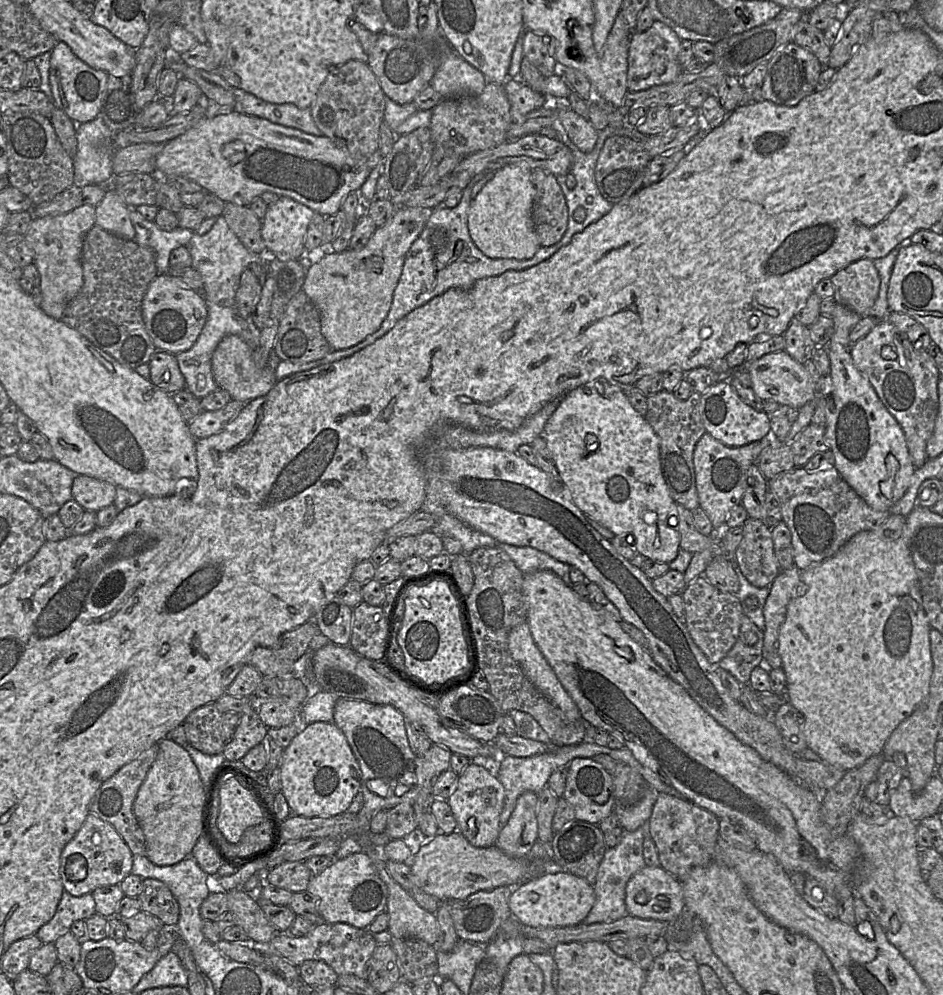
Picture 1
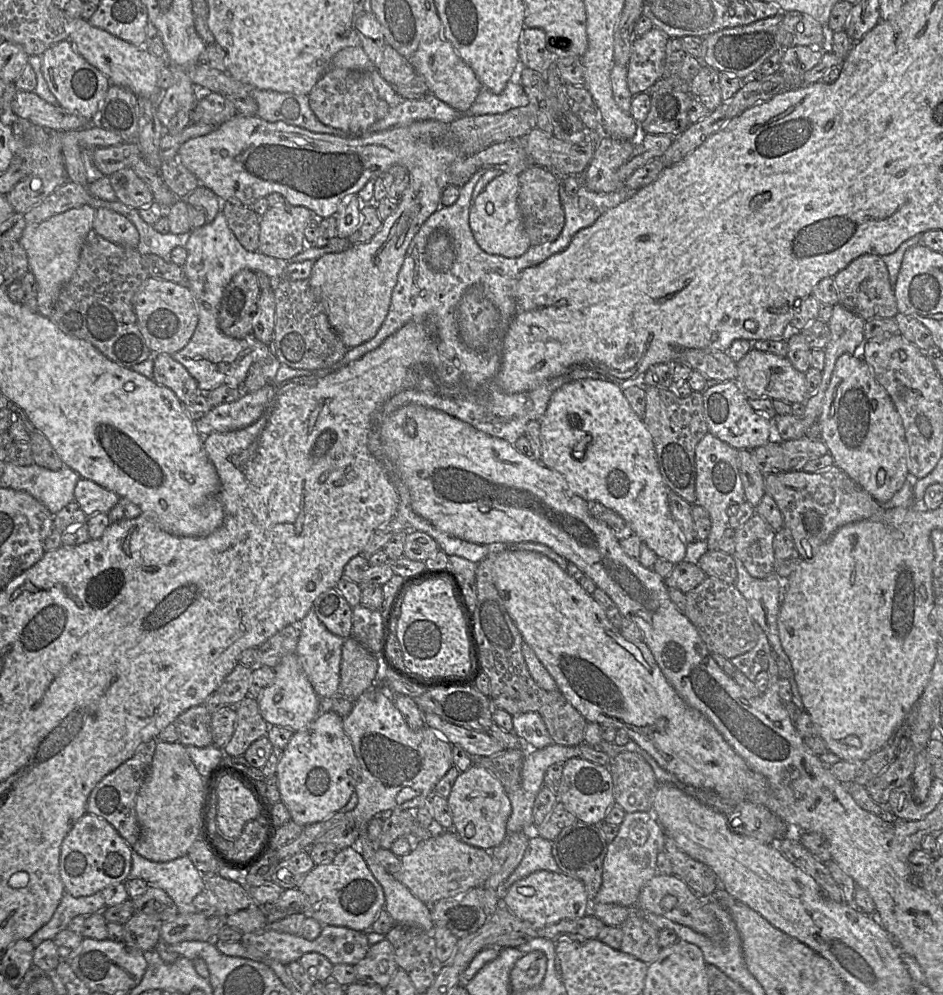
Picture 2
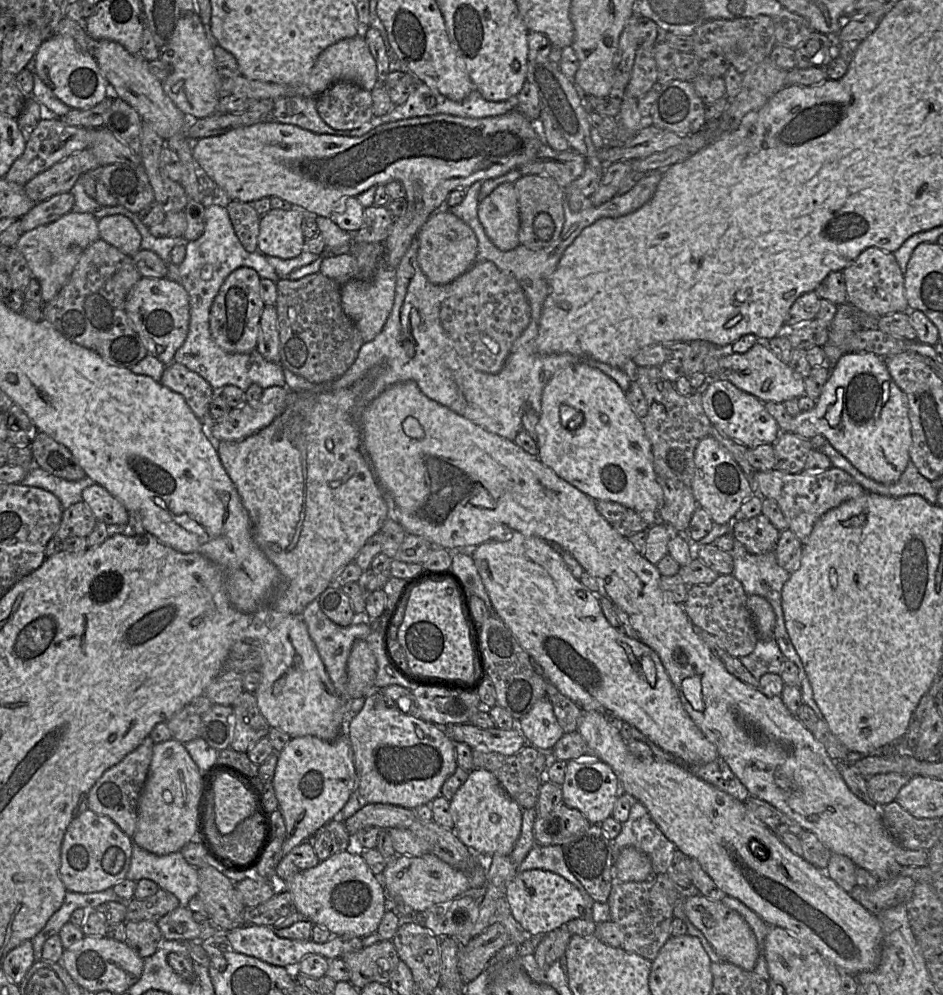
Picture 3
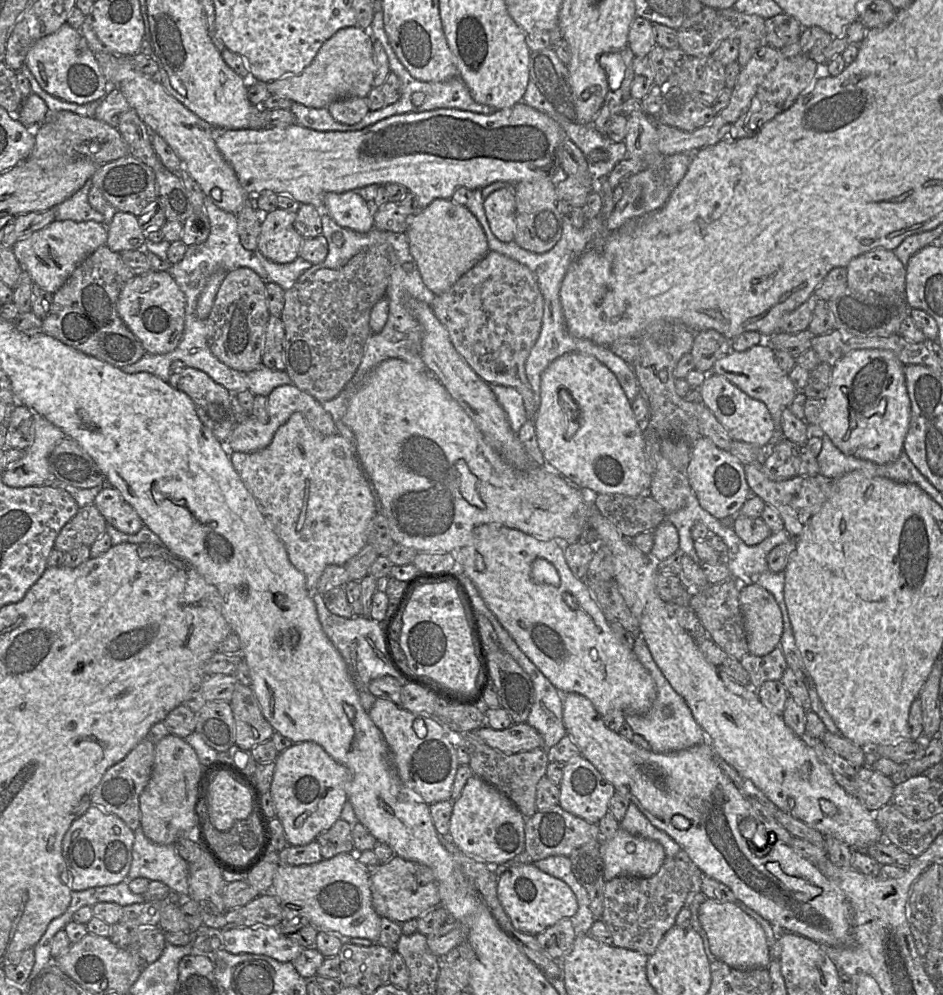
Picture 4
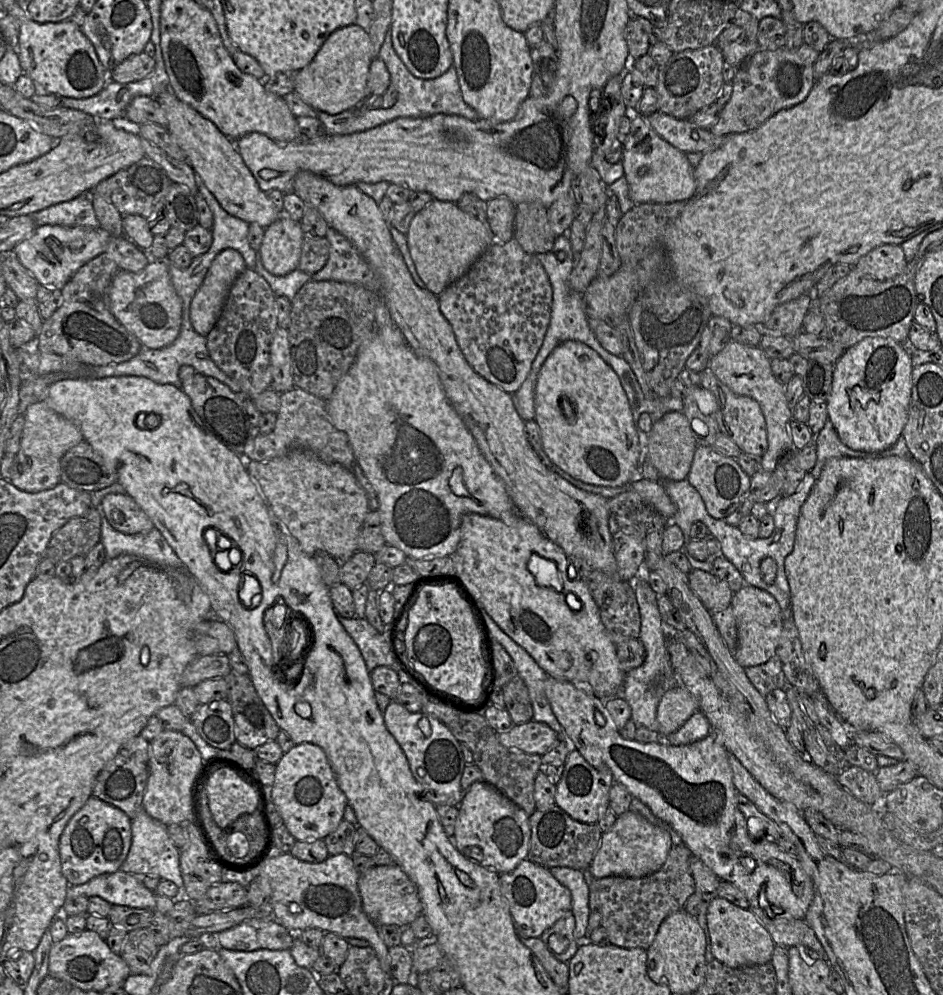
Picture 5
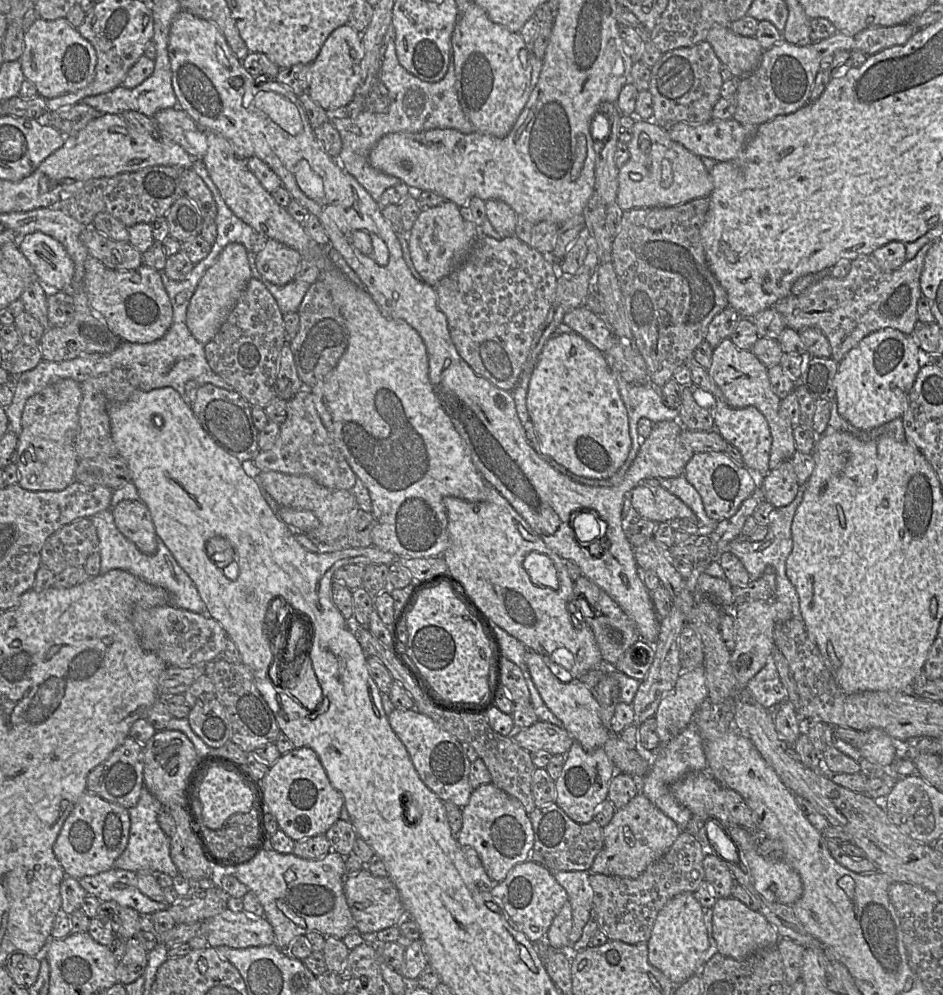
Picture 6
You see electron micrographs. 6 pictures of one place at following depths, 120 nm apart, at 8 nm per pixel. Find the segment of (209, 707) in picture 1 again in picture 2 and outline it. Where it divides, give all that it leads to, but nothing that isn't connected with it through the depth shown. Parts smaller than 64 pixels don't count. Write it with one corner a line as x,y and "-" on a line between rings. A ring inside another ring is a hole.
204,704
191,707
174,721
178,732
178,742
184,746
207,747
213,744
212,714

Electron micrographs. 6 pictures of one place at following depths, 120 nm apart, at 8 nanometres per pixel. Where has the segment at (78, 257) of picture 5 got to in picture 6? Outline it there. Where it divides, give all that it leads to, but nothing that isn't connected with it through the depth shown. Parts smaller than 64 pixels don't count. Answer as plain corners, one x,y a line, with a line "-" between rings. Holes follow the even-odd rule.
33,232
19,237
17,244
45,287
70,293
74,264
58,240
43,232

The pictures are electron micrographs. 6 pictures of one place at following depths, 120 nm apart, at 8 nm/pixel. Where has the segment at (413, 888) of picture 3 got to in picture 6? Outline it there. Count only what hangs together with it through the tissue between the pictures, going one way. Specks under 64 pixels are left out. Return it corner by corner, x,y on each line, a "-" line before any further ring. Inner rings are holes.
367,867
345,879
344,893
355,927
361,934
377,934
381,930
398,926
407,915
400,893
390,877
374,876

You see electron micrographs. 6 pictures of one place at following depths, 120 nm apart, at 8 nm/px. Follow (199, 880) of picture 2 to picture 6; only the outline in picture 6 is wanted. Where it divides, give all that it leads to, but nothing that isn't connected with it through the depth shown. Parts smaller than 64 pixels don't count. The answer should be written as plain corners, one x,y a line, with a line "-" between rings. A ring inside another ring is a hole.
144,786
136,806
128,809
131,822
128,845
115,861
114,867
134,872
165,873
172,878
178,877
179,871
170,855
170,837
164,833
158,823
158,815
162,808
163,805

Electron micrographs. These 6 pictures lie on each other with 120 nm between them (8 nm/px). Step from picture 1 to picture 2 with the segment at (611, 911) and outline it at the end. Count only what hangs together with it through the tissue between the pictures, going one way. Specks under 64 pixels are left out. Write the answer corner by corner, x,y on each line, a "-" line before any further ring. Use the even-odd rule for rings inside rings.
652,812
626,813
603,861
602,884
591,903
638,906
638,896
657,872
657,855
664,850
665,833

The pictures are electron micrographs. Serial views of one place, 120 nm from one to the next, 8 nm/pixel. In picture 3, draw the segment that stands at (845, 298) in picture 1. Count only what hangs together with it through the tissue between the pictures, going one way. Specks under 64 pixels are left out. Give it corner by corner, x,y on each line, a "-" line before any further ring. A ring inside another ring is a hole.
876,247
862,251
854,262
843,271
846,286
846,303
875,317
904,312
909,308
905,296
904,274
893,253

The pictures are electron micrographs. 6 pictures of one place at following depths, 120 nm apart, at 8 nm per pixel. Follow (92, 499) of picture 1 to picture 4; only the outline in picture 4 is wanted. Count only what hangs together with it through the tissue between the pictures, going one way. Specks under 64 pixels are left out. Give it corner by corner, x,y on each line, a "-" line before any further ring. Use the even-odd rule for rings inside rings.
110,485
102,487
95,496
93,505
107,524
123,533
134,534
144,525
135,509
124,500
116,488

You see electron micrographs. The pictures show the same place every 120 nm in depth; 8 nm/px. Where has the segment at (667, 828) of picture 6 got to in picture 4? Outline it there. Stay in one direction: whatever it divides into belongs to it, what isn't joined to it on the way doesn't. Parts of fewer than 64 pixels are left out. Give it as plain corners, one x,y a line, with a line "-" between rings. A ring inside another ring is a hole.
621,828
613,837
602,839
600,852
605,881
619,876
650,878
666,859
659,842
633,836

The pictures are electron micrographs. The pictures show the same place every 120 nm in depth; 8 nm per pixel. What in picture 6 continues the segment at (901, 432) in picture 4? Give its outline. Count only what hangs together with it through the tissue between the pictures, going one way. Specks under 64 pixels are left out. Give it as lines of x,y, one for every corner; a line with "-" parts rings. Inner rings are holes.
884,328
863,337
838,363
833,380
837,411
856,429
870,431
902,418
919,366
919,348
908,334

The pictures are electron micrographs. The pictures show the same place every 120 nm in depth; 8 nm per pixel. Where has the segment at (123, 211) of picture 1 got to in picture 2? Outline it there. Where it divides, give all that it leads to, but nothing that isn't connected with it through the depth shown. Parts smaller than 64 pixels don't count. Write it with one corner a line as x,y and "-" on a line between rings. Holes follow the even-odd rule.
105,207
96,209
93,229
107,240
116,244
137,248
139,232
124,215

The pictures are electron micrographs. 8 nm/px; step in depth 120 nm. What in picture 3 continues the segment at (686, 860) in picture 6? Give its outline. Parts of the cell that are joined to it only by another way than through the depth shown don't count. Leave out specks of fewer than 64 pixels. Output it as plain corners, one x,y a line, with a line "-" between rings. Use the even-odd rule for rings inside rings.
658,874
643,882
621,882
613,878
609,894
610,921
614,922
623,934
621,948
638,954
651,962
671,937
673,911
682,901
682,889
665,874

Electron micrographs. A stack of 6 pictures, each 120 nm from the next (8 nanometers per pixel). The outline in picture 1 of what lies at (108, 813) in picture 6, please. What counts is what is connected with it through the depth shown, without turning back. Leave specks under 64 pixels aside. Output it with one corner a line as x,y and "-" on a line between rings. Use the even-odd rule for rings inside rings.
90,812
62,851
60,875
66,892
81,896
102,886
119,885
131,874
132,865
133,854
121,835
110,823

